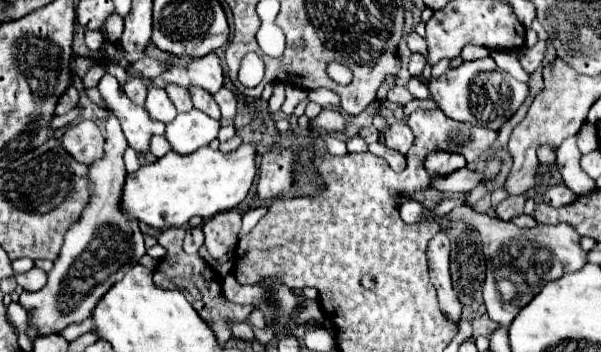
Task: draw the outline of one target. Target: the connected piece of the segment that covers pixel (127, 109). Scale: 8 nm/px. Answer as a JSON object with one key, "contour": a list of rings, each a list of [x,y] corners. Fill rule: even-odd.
{"contour":[[[105,73],[97,89],[105,103],[105,109],[119,119],[129,145],[139,153],[149,151],[151,135],[161,135],[165,131],[165,125],[153,121],[143,107],[133,105],[113,75]]]}

